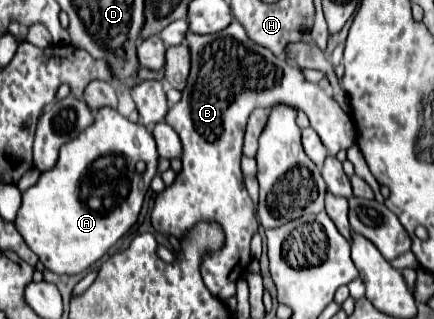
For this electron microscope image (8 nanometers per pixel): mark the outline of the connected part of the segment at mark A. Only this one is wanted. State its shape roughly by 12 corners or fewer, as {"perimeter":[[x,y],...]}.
{"perimeter":[[114,108],[22,194],[16,228],[80,274],[138,220],[152,132]]}

